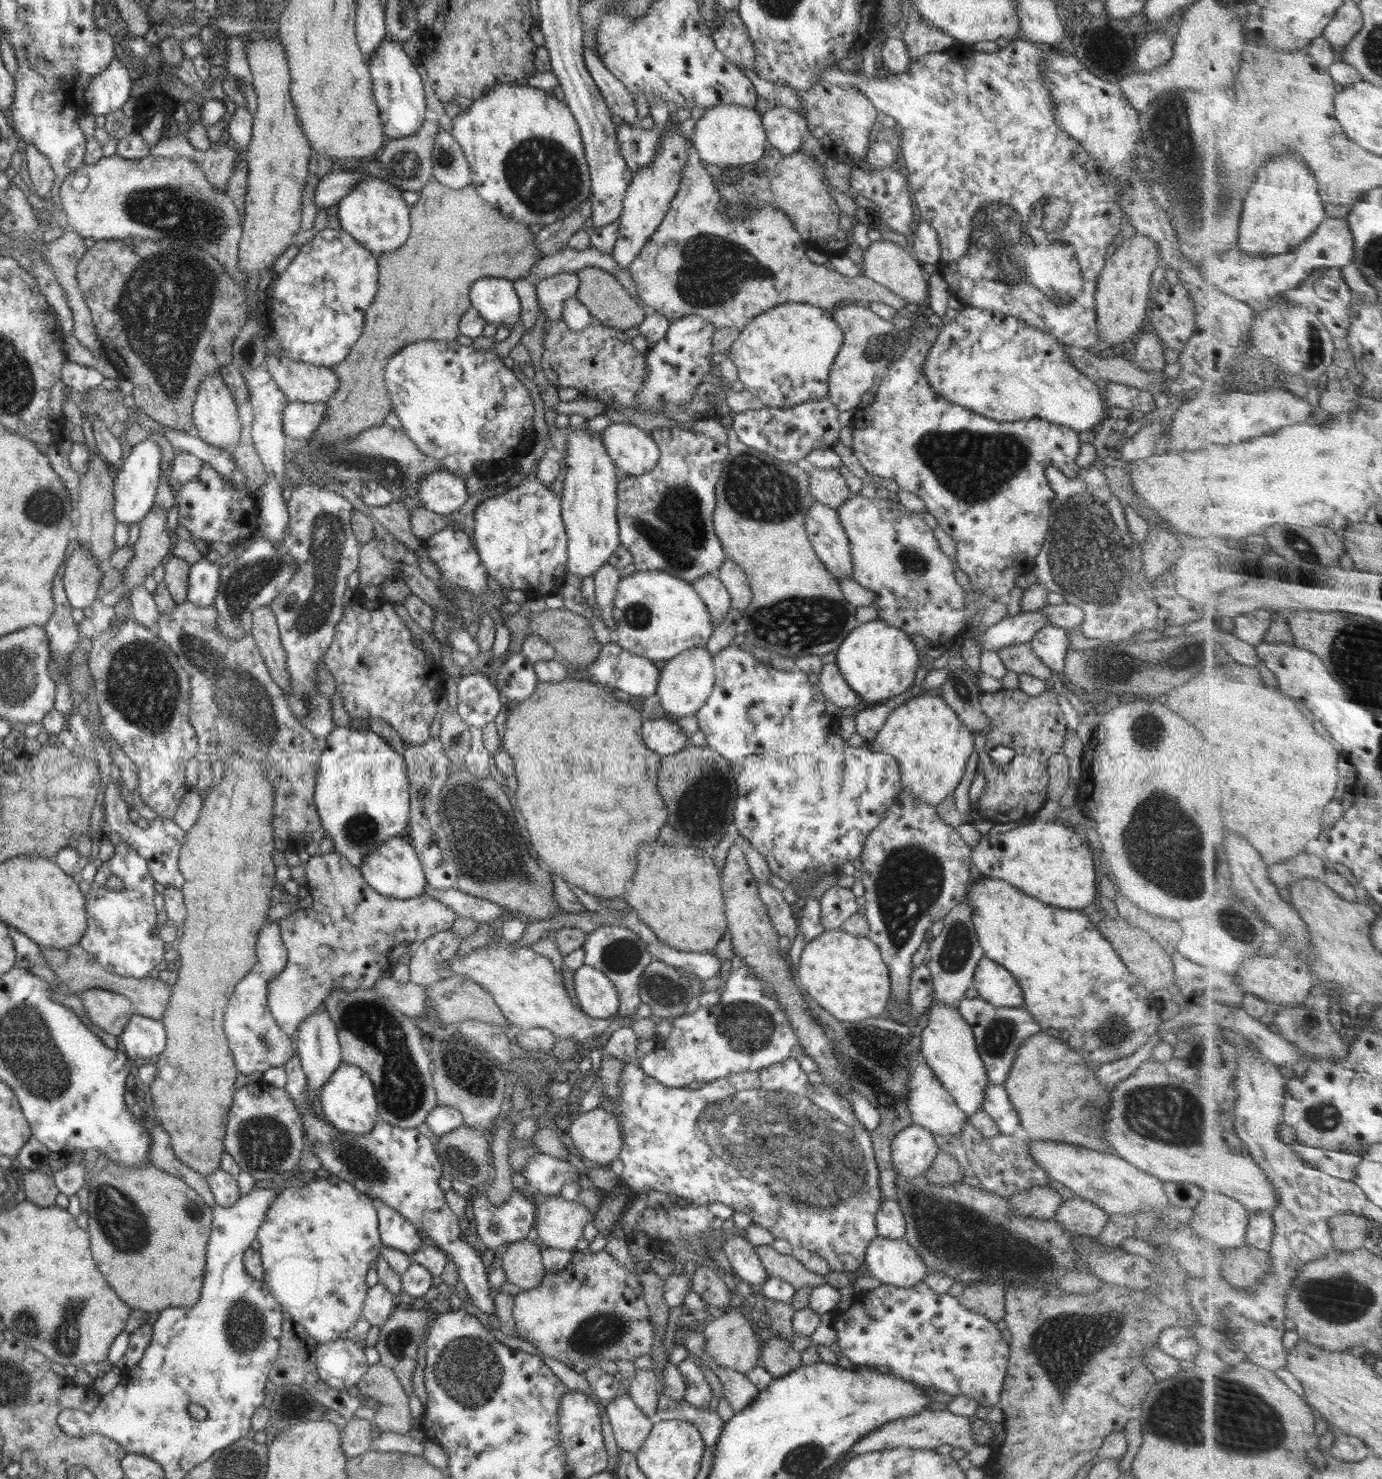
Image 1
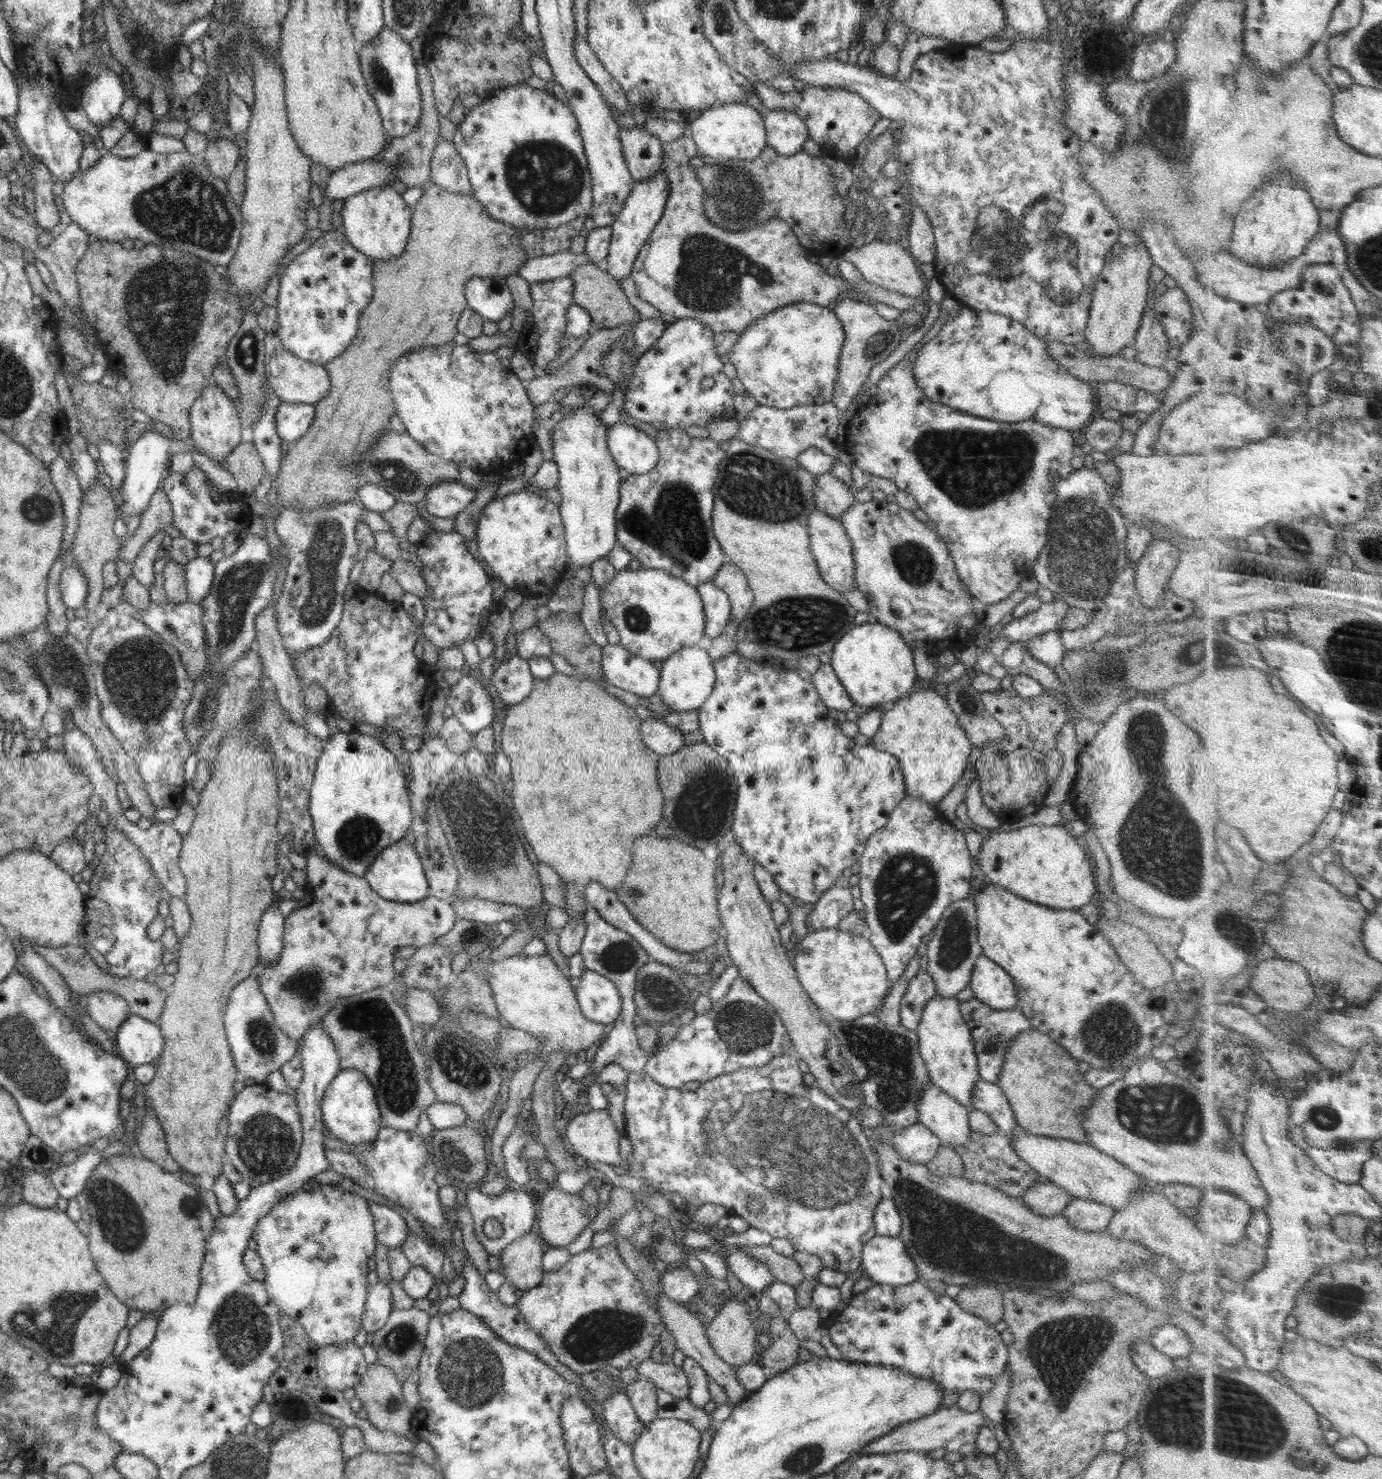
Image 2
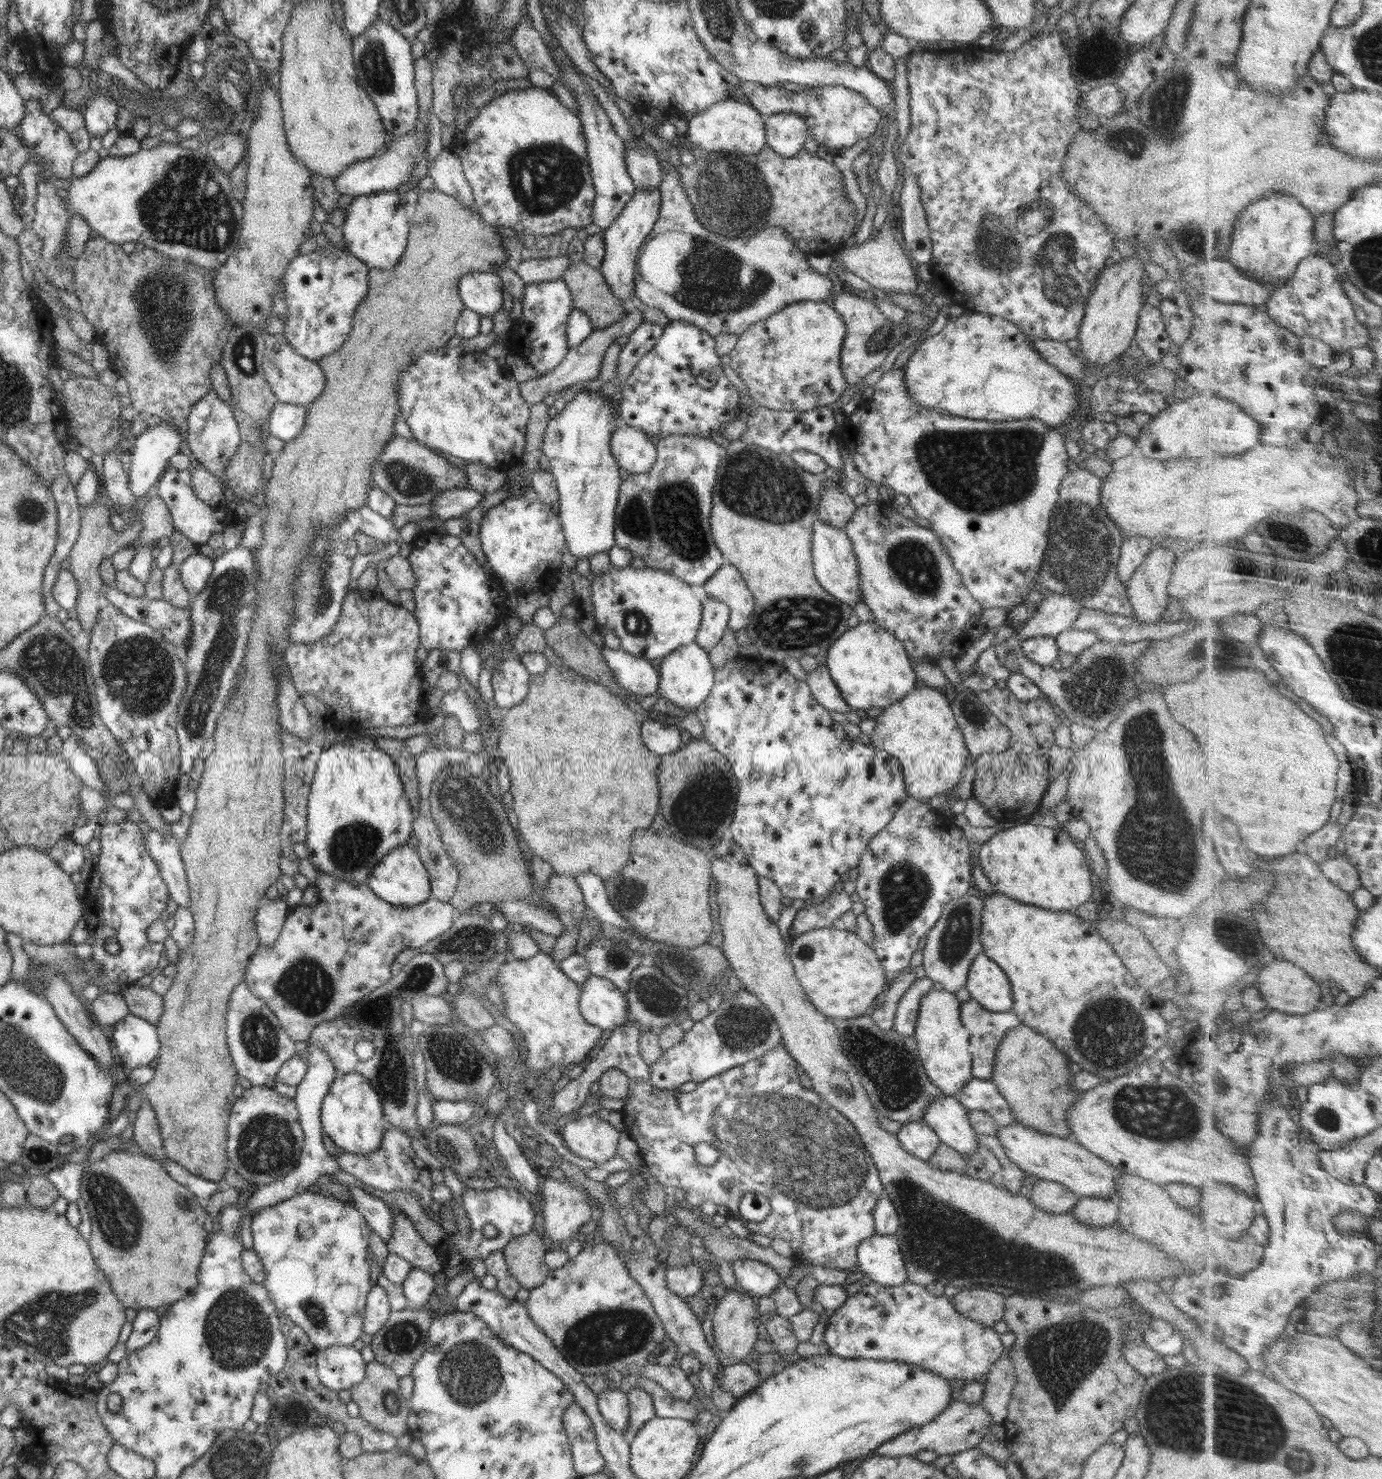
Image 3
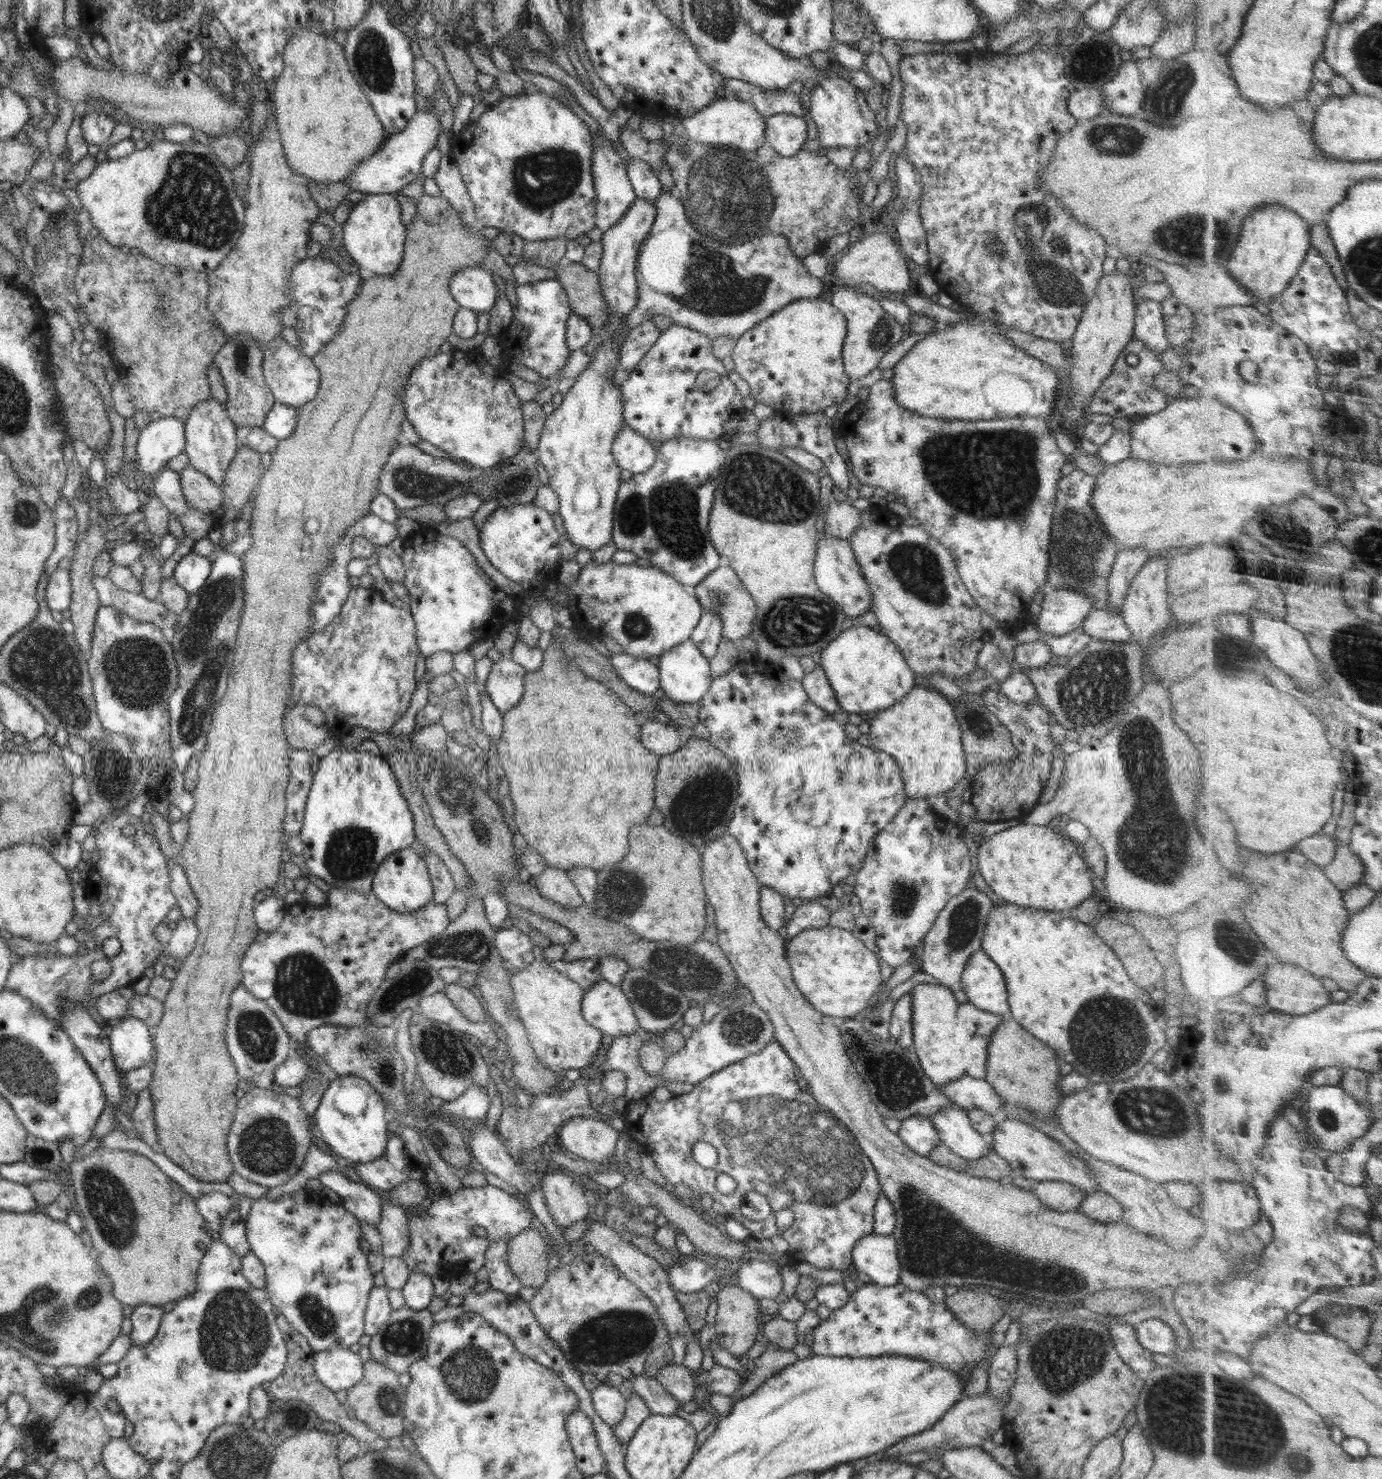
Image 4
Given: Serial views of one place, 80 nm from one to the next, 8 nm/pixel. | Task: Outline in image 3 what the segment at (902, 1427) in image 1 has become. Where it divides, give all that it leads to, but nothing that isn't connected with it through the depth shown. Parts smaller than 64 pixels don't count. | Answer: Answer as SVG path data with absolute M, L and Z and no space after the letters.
M953 1400L936 1418L933 1418L928 1424L911 1428L888 1442L879 1446L876 1450L880 1456L898 1457L907 1454L916 1455L922 1450L930 1450L939 1455L956 1454L963 1450L978 1447L978 1443L986 1434L990 1434L990 1426L993 1424L993 1418L989 1412L982 1406L981 1402L970 1405L962 1400Z

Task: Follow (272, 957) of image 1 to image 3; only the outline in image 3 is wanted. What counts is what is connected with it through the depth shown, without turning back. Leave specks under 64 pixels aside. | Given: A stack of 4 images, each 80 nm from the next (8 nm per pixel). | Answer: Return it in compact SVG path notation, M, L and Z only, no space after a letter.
M264 898L255 914L256 932L260 945L272 946L285 923L288 906L279 900Z

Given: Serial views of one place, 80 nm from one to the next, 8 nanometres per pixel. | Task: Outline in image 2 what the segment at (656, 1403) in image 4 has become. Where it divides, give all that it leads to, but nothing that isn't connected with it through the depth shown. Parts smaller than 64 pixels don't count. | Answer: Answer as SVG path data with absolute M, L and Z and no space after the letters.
M658 1389L657 1394L657 1416L662 1418L677 1418L685 1420L694 1425L702 1434L712 1422L711 1414L706 1413L703 1408L694 1406L688 1399L677 1399L665 1390Z

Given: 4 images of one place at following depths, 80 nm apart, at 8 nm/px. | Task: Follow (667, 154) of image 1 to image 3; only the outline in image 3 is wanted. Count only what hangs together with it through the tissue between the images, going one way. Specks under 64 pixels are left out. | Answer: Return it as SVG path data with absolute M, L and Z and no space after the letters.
M659 188L644 191L636 190L634 197L628 201L616 221L608 228L603 229L605 255L599 270L606 277L606 283L608 283L611 293L616 298L621 298L621 300L628 302L635 294L634 270L639 250L650 231L654 228L654 223L660 216L661 206L662 195Z

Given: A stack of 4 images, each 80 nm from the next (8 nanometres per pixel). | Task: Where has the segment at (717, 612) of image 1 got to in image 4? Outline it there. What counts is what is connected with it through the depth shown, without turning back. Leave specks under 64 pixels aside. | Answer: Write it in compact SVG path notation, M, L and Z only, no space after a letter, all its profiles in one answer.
M707 610L703 612L698 626L694 628L694 632L690 637L690 641L700 649L700 653L710 661L719 643L723 640L722 626L724 626L724 620L714 610Z

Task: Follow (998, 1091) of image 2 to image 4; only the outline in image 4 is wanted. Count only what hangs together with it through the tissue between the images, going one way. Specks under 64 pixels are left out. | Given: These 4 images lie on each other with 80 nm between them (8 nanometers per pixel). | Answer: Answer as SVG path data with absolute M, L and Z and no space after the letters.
M968 1075L950 1081L948 1084L938 1086L952 1103L964 1110L978 1108L988 1112L996 1120L1003 1120L1004 1099L1002 1099L986 1082L986 1079L978 1079Z

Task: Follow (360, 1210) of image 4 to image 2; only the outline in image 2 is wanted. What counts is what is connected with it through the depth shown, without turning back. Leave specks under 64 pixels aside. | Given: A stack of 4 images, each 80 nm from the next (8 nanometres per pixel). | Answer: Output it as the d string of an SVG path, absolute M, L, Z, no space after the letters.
M374 1202L368 1203L368 1210L374 1219L377 1242L386 1248L402 1248L411 1233L404 1218L387 1205Z

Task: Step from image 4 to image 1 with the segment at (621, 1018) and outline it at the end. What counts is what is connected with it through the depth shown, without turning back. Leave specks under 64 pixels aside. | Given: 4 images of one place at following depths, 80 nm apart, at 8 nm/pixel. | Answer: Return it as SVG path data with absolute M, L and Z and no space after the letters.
M587 964L575 971L574 990L582 1012L596 1019L610 1018L619 1012L619 994L610 978Z

